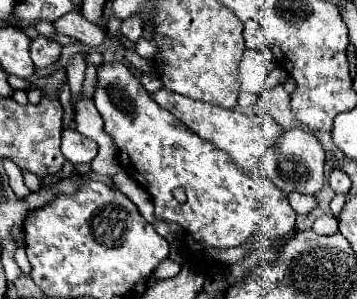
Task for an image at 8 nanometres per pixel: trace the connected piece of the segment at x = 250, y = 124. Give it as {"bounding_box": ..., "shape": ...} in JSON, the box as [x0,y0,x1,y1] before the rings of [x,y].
{"bounding_box":[152,89,284,171],"shape":[[[168,89],[158,91],[156,95],[152,95],[152,99],[160,107],[168,109],[170,113],[174,113],[180,121],[184,121],[204,141],[210,141],[216,149],[228,153],[246,171],[256,171],[256,163],[262,157],[262,153],[268,147],[274,147],[280,141],[280,135],[284,133],[284,129],[270,115],[248,117],[248,115],[242,115],[242,113],[238,113],[234,109],[216,107],[216,105],[206,103],[206,101],[194,101],[190,97],[178,95],[178,93],[168,91]]]}

